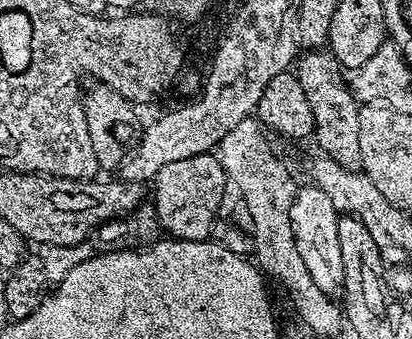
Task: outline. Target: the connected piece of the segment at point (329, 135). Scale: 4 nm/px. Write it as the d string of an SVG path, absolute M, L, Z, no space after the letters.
M326 48L312 49L298 58L293 72L295 78L301 83L301 91L305 91L305 99L309 99L309 107L313 107L315 124L313 141L319 144L318 152L341 163L341 167L359 169L363 163L361 119L359 118L361 105L355 100L355 94L351 91L343 66Z

